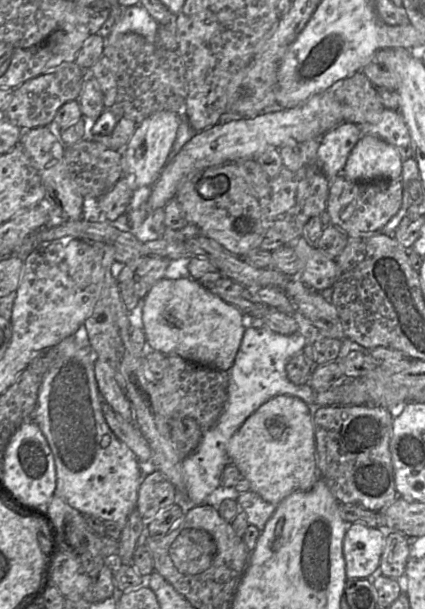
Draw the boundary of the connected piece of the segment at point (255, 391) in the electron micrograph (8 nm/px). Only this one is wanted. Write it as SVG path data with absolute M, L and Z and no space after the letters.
M266 325L261 328L247 327L229 373L228 397L224 409L213 427L204 431L198 448L182 462L185 479L186 506L197 506L211 501L214 491L221 485L221 474L230 462L227 444L245 420L261 405L277 395L290 395L314 406L315 391L308 384L293 384L286 373L289 359L302 353L306 346L305 337L298 331L282 335Z

